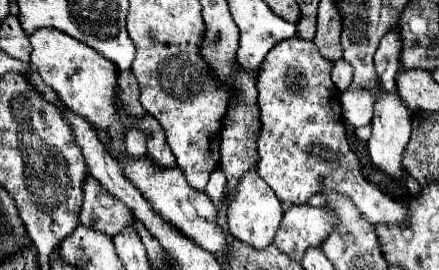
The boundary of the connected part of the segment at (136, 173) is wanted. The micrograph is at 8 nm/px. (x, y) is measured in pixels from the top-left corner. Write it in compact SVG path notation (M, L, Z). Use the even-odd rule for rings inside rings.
M143 157L143 159L137 159L137 163L123 161L123 173L145 195L145 199L149 199L153 209L163 219L177 225L177 229L181 233L189 235L189 239L193 239L203 249L207 249L211 253L225 253L229 241L227 241L223 229L217 225L217 215L213 215L213 203L209 203L209 199L205 199L203 191L191 189L185 183L181 171L177 171L177 167L159 169L159 167L153 167L153 163L149 163L147 157Z

